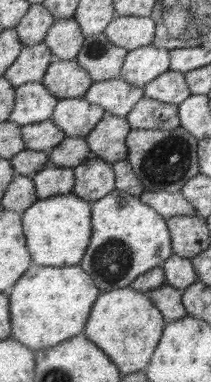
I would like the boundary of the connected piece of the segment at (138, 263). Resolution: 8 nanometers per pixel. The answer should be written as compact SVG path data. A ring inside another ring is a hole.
M115 189L111 194L91 204L93 233L88 250L79 265L92 275L97 287L103 292L131 287L140 275L163 266L174 254L168 220L149 204L143 203L140 197Z

